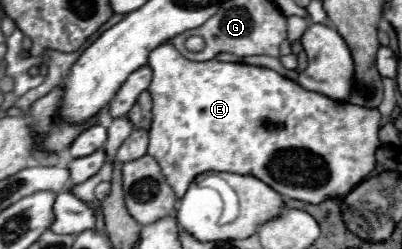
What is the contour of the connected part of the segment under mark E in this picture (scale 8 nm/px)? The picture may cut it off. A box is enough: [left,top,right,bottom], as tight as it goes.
[148,44,380,204]

